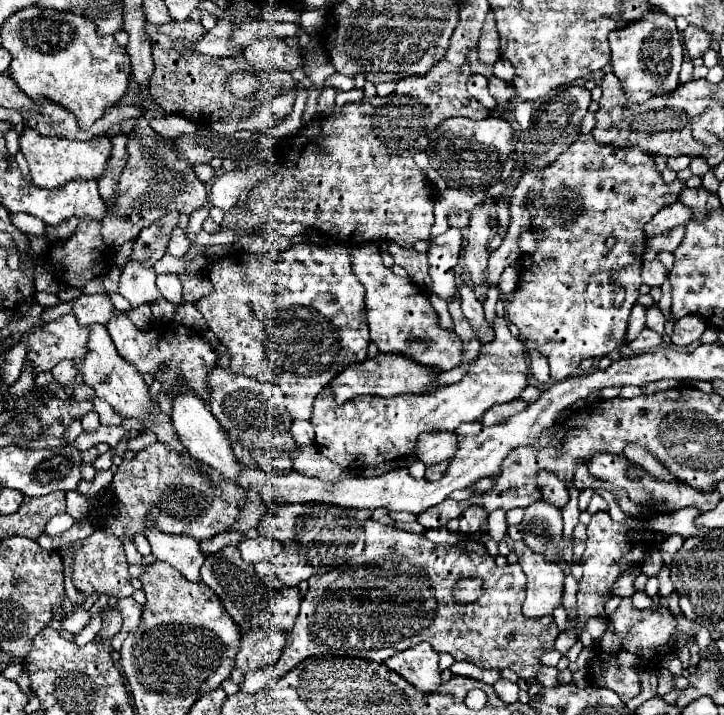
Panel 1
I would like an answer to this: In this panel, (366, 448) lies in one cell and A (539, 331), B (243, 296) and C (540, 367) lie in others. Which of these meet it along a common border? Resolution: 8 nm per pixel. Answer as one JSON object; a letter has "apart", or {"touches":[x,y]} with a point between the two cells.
{"A":{"touches":[523,345]},"B":{"touches":[313,400]},"C":{"touches":[528,365]}}

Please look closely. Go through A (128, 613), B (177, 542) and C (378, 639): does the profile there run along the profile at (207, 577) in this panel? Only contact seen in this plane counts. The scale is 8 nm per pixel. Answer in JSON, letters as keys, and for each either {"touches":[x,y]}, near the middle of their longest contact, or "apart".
{"A":"apart","B":{"touches":[199,569]},"C":{"touches":[297,615]}}

